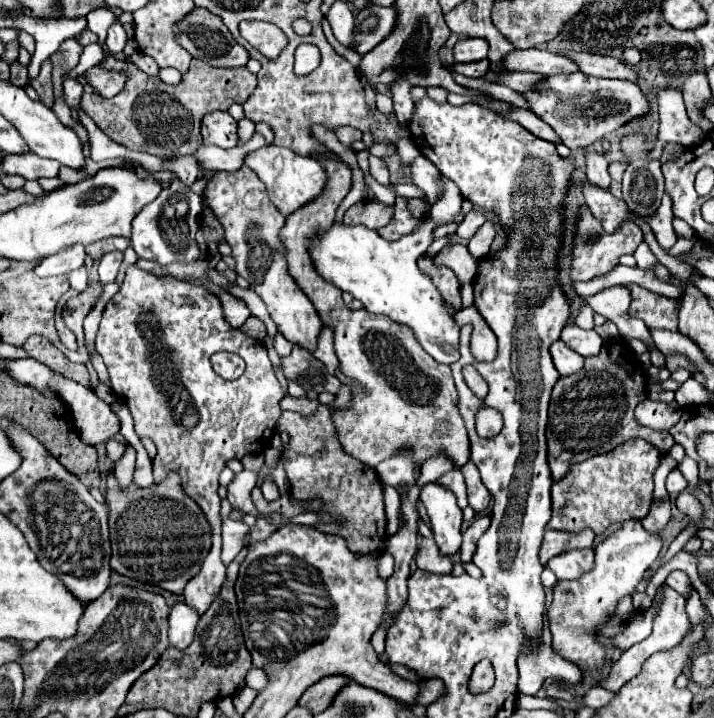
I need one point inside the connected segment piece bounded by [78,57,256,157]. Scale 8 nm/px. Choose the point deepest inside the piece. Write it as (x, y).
(164, 120)

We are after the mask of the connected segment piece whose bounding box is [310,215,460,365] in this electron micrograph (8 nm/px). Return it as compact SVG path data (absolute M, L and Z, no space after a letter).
M424 215L420 227L416 227L410 235L404 235L398 241L386 241L366 227L332 225L328 231L318 233L312 239L310 253L324 279L358 299L366 311L386 315L392 321L410 327L428 355L432 355L438 363L450 365L460 357L460 327L448 313L446 301L432 279L416 265L418 257L432 245L436 227L436 221L430 215Z

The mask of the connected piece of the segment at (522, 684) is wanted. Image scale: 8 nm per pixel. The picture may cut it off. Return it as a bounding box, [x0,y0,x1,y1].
[518,645,582,695]

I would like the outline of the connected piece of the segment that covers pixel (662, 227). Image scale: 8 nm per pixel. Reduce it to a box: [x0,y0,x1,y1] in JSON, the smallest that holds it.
[642,193,676,249]

